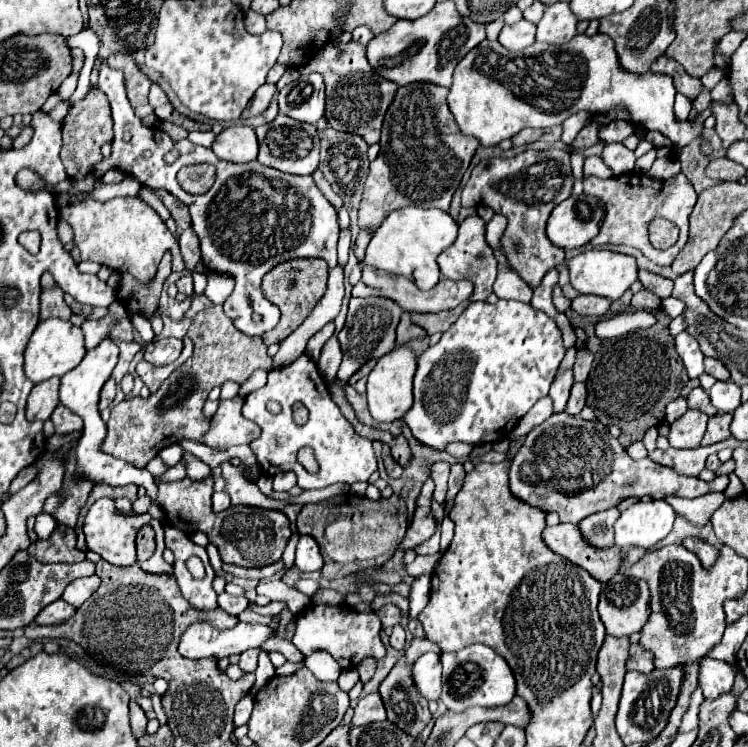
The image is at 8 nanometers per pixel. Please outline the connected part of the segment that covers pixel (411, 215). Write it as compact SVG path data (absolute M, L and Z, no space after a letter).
M418 206L394 210L384 218L384 222L374 232L374 236L366 248L366 256L362 263L358 264L356 272L361 272L360 268L364 265L374 266L374 268L382 268L390 274L404 274L420 290L430 290L440 280L440 270L436 264L436 258L444 248L448 248L456 240L456 232L458 232L458 224L444 210L418 208Z

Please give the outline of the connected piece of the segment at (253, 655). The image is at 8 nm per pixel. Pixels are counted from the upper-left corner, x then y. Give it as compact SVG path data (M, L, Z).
M250 648L250 650L242 652L238 666L240 666L244 672L254 672L256 666L258 666L258 654L260 654L260 648Z

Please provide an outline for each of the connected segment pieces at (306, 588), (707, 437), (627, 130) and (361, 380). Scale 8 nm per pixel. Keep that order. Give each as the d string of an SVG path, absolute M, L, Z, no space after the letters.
M298 580L298 582L294 584L294 588L300 590L302 594L306 594L306 596L314 596L320 586L318 586L318 582L314 582L314 580Z
M732 414L710 416L708 430L702 438L702 446L710 446L710 444L716 444L716 442L730 438L730 422L732 422Z
M618 120L618 122L610 122L610 124L602 124L598 130L598 140L600 142L622 142L632 132L634 132L634 128L630 124Z
M368 360L358 372L354 372L352 376L350 376L350 380L348 380L348 384L356 390L356 392L366 392L366 378L368 378L368 374L370 374L370 370L374 368L374 364L376 364L376 360Z

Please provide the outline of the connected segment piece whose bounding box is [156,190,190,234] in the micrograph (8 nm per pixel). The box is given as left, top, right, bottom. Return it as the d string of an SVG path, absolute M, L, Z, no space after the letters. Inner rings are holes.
M156 190L156 192L160 194L160 198L164 200L166 208L170 210L170 214L172 214L176 226L178 226L178 234L182 234L182 232L190 226L190 214L188 214L188 208L186 208L184 204L180 204L170 192L166 192L166 190Z

